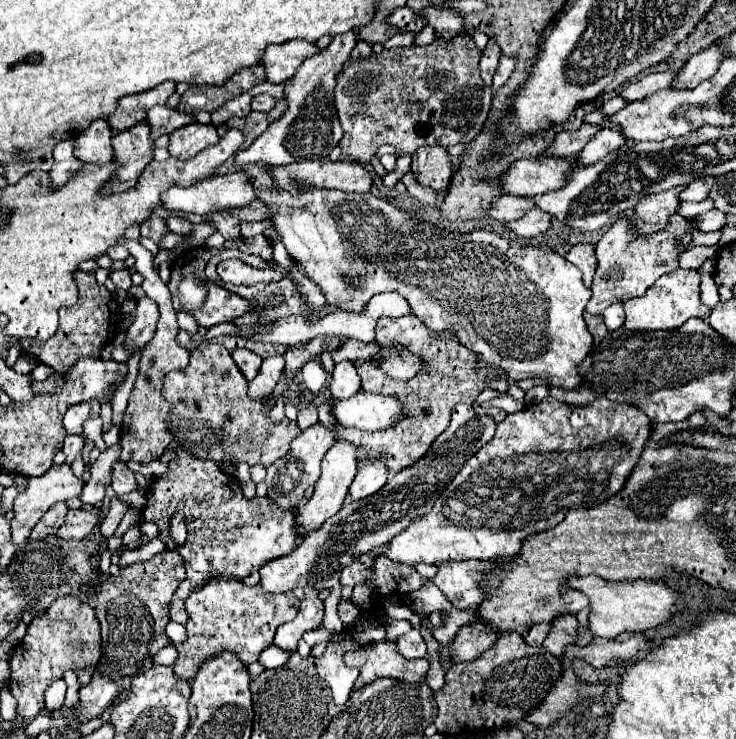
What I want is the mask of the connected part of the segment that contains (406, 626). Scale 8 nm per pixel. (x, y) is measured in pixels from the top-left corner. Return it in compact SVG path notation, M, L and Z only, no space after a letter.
M387 618L385 620L385 626L387 626L387 640L395 640L397 636L405 634L411 630L411 622L409 620L393 620L393 618Z

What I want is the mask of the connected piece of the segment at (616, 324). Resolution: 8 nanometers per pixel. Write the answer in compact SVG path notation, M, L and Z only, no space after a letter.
M611 304L611 308L605 308L603 318L605 318L605 326L607 326L609 330L621 328L621 326L623 326L623 322L625 322L623 304Z

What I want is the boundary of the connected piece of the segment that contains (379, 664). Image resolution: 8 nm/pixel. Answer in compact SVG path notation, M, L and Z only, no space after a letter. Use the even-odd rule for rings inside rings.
M375 642L369 648L359 648L357 652L345 654L347 666L359 666L361 674L355 680L353 690L377 680L381 676L399 678L407 682L421 682L429 670L427 658L405 658L399 654L395 642Z

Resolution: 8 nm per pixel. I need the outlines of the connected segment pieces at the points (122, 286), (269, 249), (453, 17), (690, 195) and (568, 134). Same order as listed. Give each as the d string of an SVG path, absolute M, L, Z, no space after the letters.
M117 270L117 272L111 272L111 280L115 282L115 286L119 290L129 290L131 286L131 276L127 270Z
M259 234L259 236L255 236L255 238L251 240L249 252L255 254L255 256L261 256L261 258L267 260L267 262L273 262L273 246L271 246L269 238L265 238L263 234Z
M429 6L421 12L423 18L427 18L427 24L435 28L435 32L441 34L443 40L451 40L457 34L465 32L465 22L461 12L455 12L453 8L439 8L439 6Z
M703 176L699 180L693 180L683 192L681 192L681 200L683 202L699 202L707 198L707 192L715 186L715 178L717 176Z
M583 124L579 130L571 132L571 130L563 130L557 134L555 142L551 148L547 148L547 156L577 156L583 146L591 140L591 136L595 136L601 130L601 126L591 126L591 124Z

